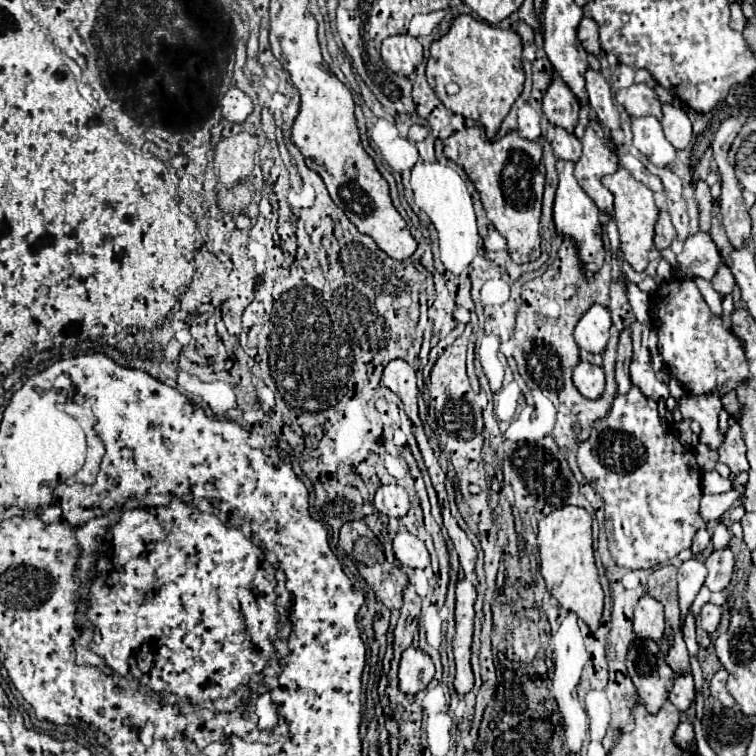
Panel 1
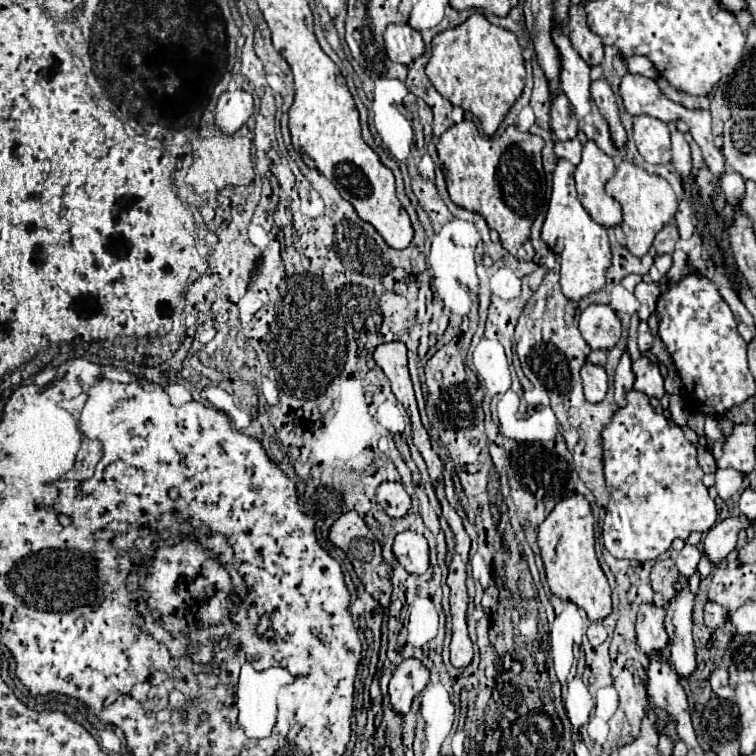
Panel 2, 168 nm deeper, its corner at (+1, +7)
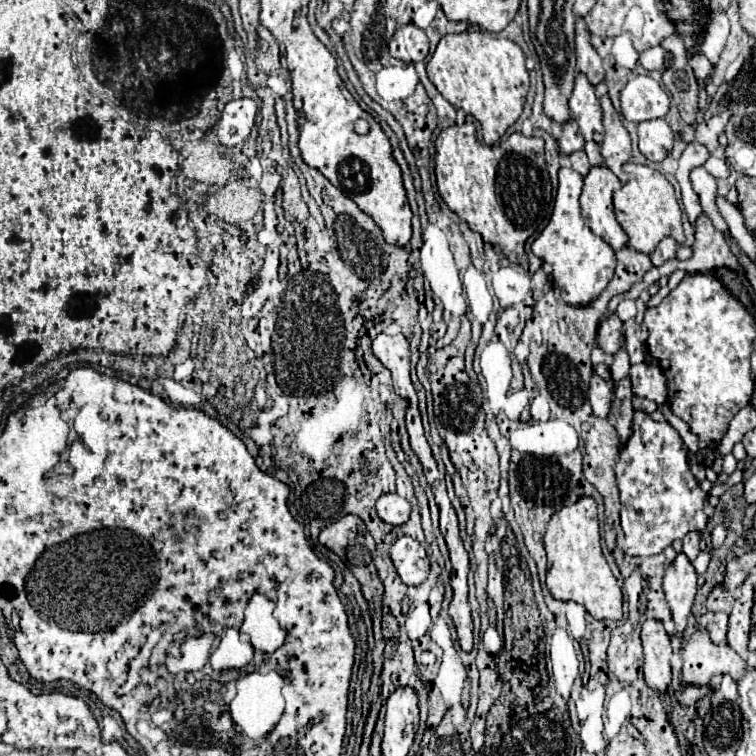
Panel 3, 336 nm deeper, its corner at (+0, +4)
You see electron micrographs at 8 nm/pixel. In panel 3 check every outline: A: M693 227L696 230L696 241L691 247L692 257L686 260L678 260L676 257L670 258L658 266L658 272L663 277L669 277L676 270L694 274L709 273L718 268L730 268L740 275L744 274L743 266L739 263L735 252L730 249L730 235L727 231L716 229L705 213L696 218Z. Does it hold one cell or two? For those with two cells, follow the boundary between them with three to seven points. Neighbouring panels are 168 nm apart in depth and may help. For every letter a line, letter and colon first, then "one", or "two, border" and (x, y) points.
A: one

